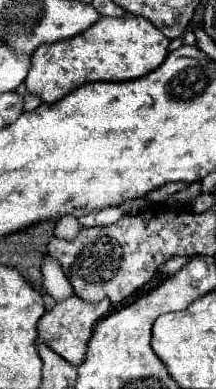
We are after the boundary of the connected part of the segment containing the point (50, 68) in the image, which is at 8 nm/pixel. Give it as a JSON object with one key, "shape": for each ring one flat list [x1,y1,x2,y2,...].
{"shape":[[100,16,88,30,74,38,38,46,32,54,32,66,24,84,28,92,40,96,42,102,56,102,88,82,136,80,164,62,168,44,170,40,144,16]]}

